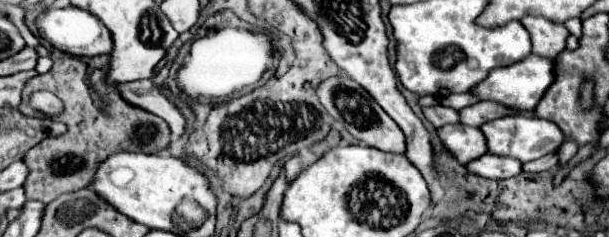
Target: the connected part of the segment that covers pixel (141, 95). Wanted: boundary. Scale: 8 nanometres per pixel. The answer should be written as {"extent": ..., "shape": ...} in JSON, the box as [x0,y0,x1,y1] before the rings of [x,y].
{"extent":[112,80,184,138],"shape":[[[134,80],[134,82],[112,82],[120,96],[132,104],[132,106],[138,106],[146,112],[152,112],[156,116],[160,116],[162,120],[168,122],[170,126],[170,132],[174,138],[182,136],[184,132],[184,116],[174,108],[174,104],[152,84],[152,80]]]}

